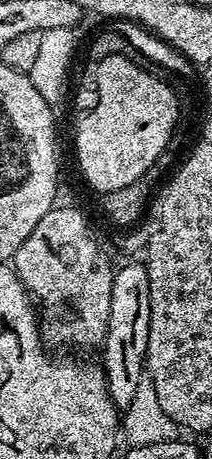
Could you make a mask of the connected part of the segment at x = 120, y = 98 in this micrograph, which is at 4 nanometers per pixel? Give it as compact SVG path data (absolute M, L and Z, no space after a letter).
M110 56L94 67L99 97L75 128L75 160L88 186L102 194L121 190L156 167L175 132L181 101L168 81L158 80L124 56Z

